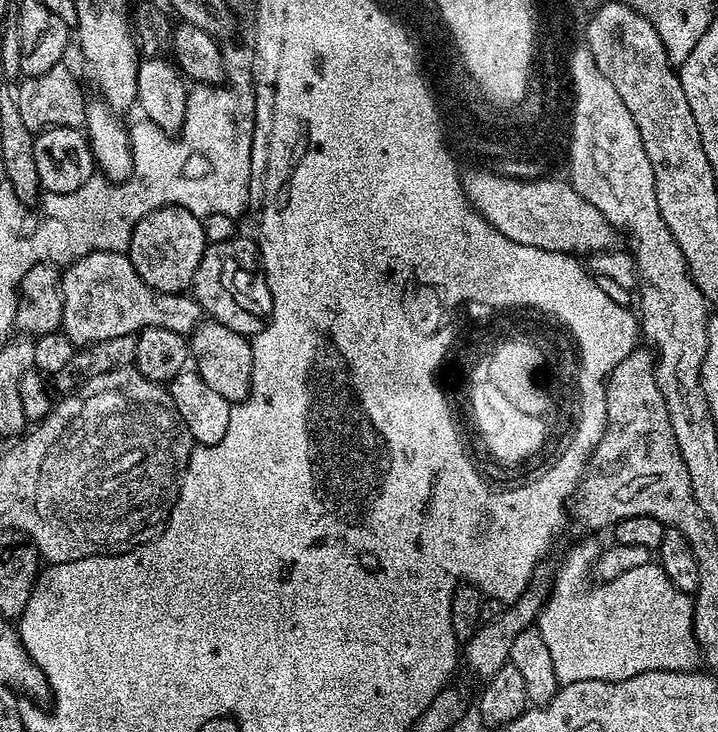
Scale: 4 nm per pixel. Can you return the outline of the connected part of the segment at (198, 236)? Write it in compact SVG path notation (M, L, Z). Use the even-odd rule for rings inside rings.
M159 208L146 214L138 226L134 226L126 255L146 286L159 292L187 293L198 270L198 262L202 262L205 247L201 217L190 214L190 210L185 208Z

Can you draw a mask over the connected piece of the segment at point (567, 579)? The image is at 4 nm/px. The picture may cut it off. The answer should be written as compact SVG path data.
M592 540L576 544L568 552L560 577L540 610L538 629L550 648L551 661L561 685L587 680L625 680L650 670L686 672L697 667L702 649L696 643L696 631L692 625L694 600L689 593L678 590L674 582L666 578L659 563L653 562L644 569L622 574L616 580L601 583L600 588L588 585L588 576L593 575L598 547Z

